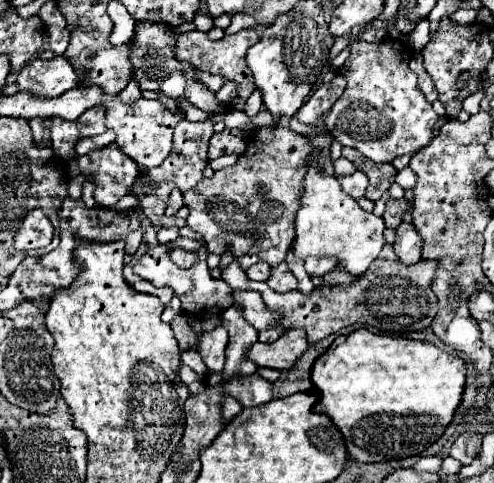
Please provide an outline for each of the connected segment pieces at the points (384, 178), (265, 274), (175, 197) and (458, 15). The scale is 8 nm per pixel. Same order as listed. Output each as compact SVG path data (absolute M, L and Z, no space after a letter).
M343 147L343 157L349 159L359 171L363 171L369 177L369 187L365 197L371 201L377 201L387 189L389 189L389 179L395 173L395 167L391 163L373 163L365 155L361 155L357 149Z
M259 261L257 265L251 265L247 269L247 277L249 279L255 279L255 281L265 281L269 279L269 265L265 261Z
M173 191L171 197L169 197L169 207L165 209L165 215L175 215L183 205L183 197L181 197L181 191Z
M461 9L461 11L455 11L453 15L449 15L449 19L451 19L455 25L473 25L473 23L477 21L477 13L475 13L473 9L469 9L469 11Z

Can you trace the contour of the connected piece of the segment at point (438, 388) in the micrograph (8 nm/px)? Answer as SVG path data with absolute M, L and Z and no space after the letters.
M357 329L351 335L335 339L335 343L315 361L311 379L319 391L315 409L317 413L329 415L345 435L349 457L361 463L377 463L393 457L403 459L421 455L445 433L463 399L467 363L427 341L375 335L369 329Z

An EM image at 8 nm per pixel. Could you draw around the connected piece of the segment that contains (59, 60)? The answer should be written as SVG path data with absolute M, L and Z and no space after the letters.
M53 57L53 59L49 59L49 61L31 59L31 61L21 69L21 73L17 75L17 85L19 85L19 89L31 91L33 95L39 95L39 97L59 97L59 95L63 95L65 91L77 87L77 75L75 75L71 63L69 63L65 57Z

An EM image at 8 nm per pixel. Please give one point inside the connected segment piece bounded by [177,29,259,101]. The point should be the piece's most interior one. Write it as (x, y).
(226, 57)

